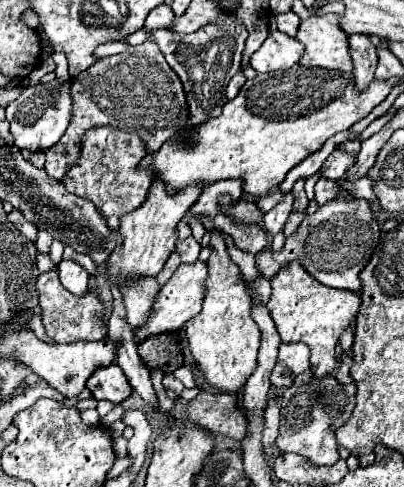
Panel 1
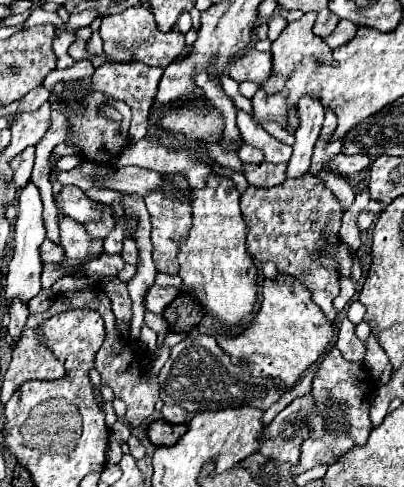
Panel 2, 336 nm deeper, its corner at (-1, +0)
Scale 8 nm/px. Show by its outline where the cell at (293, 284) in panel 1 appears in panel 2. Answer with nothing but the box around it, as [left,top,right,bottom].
[215,274,333,388]

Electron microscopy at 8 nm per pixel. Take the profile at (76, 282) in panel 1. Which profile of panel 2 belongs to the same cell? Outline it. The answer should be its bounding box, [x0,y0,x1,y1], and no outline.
[59,216,103,260]

